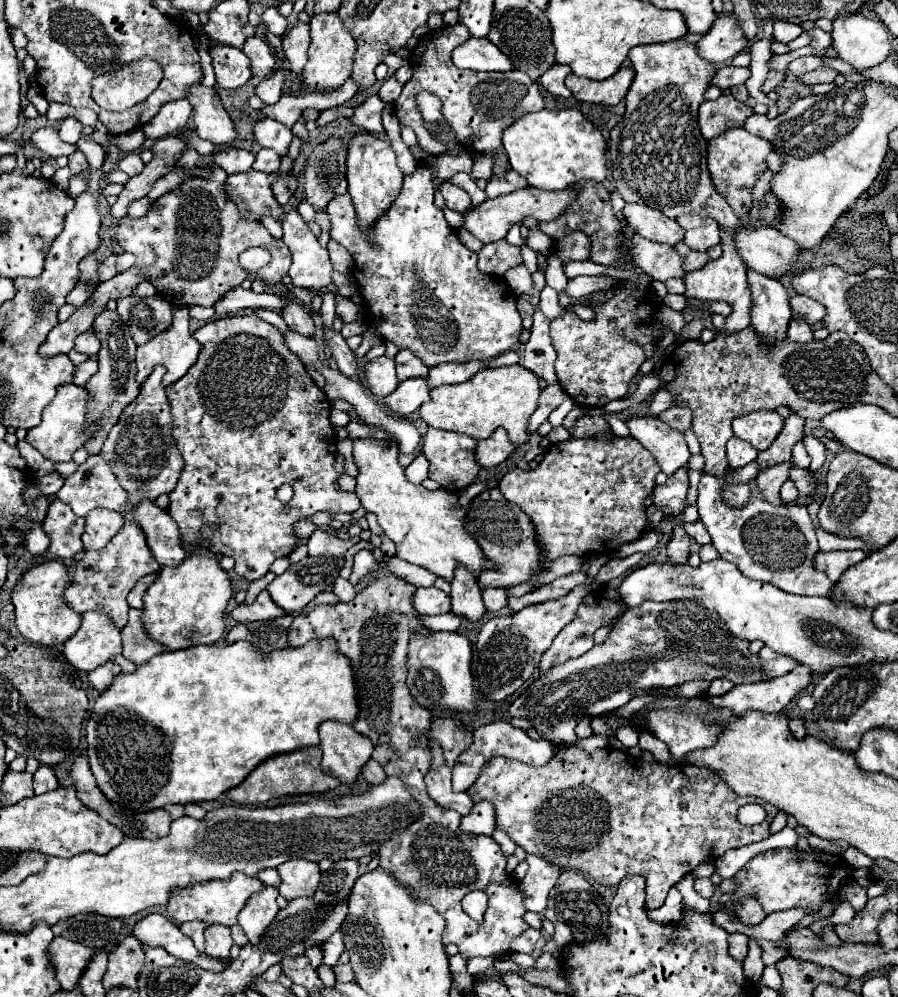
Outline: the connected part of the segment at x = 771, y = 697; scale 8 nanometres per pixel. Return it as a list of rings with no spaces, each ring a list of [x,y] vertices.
[[[798,666],[792,672],[772,678],[772,680],[764,680],[764,682],[756,682],[756,684],[738,684],[734,686],[730,692],[722,694],[722,696],[708,696],[704,698],[704,702],[712,708],[728,708],[732,710],[732,714],[736,718],[744,716],[750,710],[760,710],[760,712],[780,712],[784,710],[786,704],[790,704],[802,690],[806,690],[812,682],[812,672],[806,666]]]

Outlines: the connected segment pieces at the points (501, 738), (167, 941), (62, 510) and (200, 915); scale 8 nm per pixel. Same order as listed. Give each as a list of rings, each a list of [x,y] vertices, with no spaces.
[[[492,722],[486,726],[480,726],[478,730],[474,730],[474,740],[470,744],[470,748],[466,748],[466,752],[462,752],[452,768],[452,786],[456,792],[464,792],[470,788],[470,784],[474,784],[474,780],[478,778],[480,768],[484,766],[484,762],[488,762],[492,756],[506,756],[512,760],[518,760],[522,764],[530,764],[530,766],[544,766],[554,752],[558,750],[558,746],[554,744],[546,744],[546,740],[532,740],[526,736],[524,730],[510,726],[508,722]]]
[[[150,914],[150,916],[142,918],[140,922],[136,922],[134,936],[146,946],[152,946],[152,948],[160,946],[168,954],[172,954],[184,962],[202,966],[206,970],[220,972],[220,968],[226,968],[226,964],[230,962],[230,960],[214,960],[212,956],[208,956],[204,952],[200,954],[194,948],[192,940],[188,936],[184,936],[180,932],[180,928],[162,914]]]
[[[54,500],[42,524],[46,534],[50,536],[48,552],[64,560],[74,558],[74,554],[82,550],[80,536],[84,532],[84,524],[86,524],[84,518],[74,516],[74,512],[70,512],[70,508],[64,502]]]
[[[236,872],[232,880],[226,882],[210,882],[210,884],[194,884],[192,888],[184,890],[174,890],[174,896],[168,902],[168,912],[170,916],[184,924],[190,920],[200,920],[208,924],[222,924],[222,926],[234,926],[238,912],[244,908],[248,898],[256,892],[262,892],[266,886],[258,878],[250,878],[242,872]]]

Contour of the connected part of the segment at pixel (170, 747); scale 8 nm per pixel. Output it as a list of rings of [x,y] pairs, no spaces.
[[[312,640],[302,648],[284,648],[274,652],[260,652],[250,642],[234,642],[226,646],[190,646],[184,650],[172,650],[150,658],[150,662],[140,664],[132,674],[120,674],[114,682],[96,698],[90,720],[86,724],[86,742],[88,742],[88,764],[96,778],[100,792],[112,802],[120,804],[134,812],[150,812],[156,808],[164,808],[170,804],[190,804],[216,800],[222,792],[238,786],[260,762],[274,754],[294,752],[298,748],[316,746],[318,744],[318,724],[324,720],[338,720],[352,724],[354,716],[358,716],[356,694],[354,694],[354,674],[350,668],[350,660],[346,660],[338,650],[334,640]]]

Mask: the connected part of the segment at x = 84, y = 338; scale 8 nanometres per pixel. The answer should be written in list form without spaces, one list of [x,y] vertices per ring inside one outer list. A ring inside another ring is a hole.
[[[88,330],[88,332],[77,336],[74,344],[76,351],[80,352],[80,354],[86,354],[90,358],[96,358],[96,354],[100,350],[100,340],[94,336],[94,330]]]

